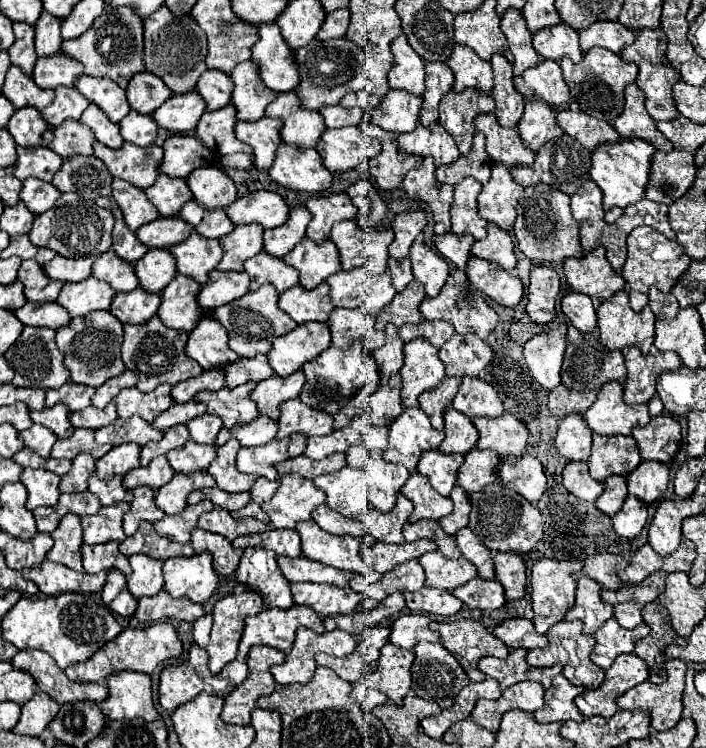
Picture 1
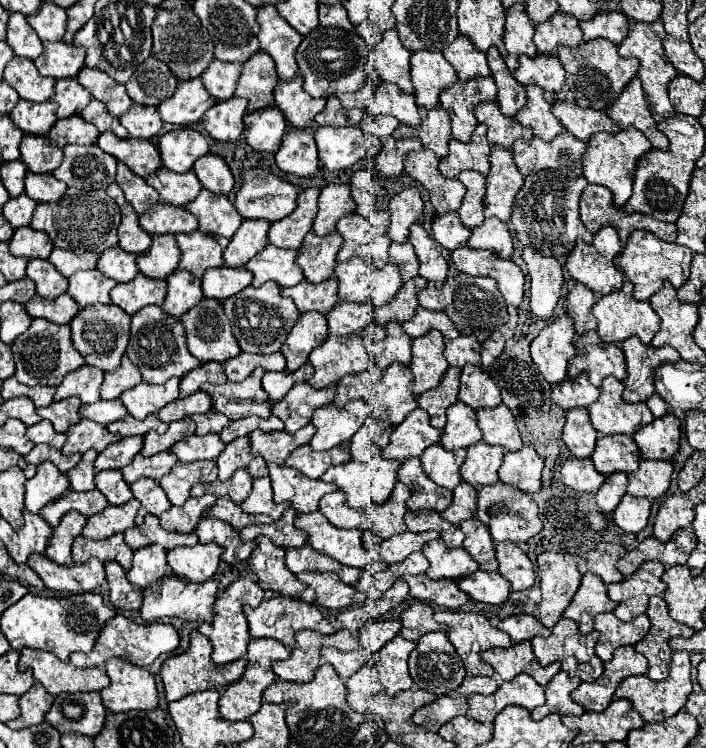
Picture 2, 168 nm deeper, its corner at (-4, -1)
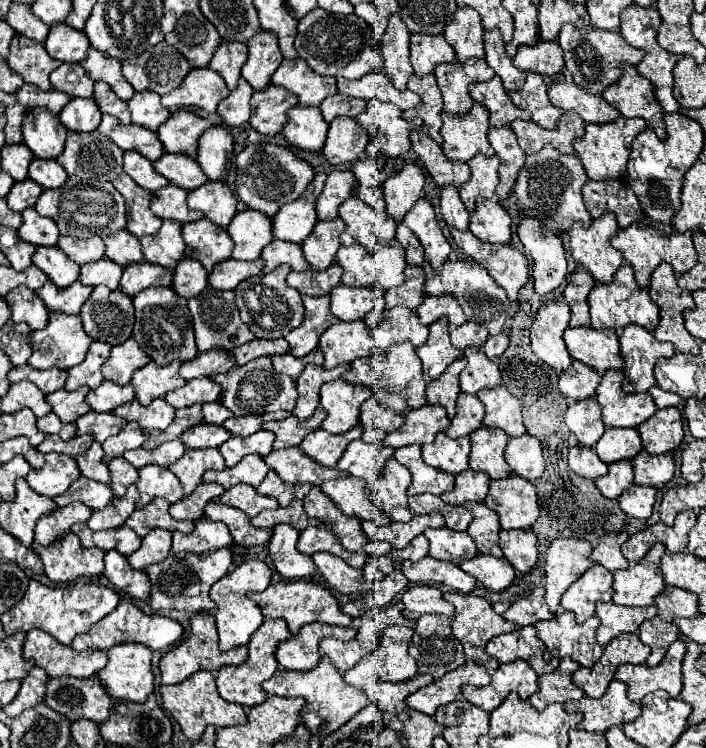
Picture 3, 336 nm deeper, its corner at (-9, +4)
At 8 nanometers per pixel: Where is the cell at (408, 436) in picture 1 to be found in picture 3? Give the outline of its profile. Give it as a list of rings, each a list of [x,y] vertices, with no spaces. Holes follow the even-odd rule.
[[[422,406],[422,408],[414,408],[406,414],[404,424],[388,434],[382,442],[386,446],[392,448],[400,448],[400,446],[408,446],[408,444],[432,444],[438,432],[444,432],[448,428],[450,420],[446,416],[446,410],[442,406]]]

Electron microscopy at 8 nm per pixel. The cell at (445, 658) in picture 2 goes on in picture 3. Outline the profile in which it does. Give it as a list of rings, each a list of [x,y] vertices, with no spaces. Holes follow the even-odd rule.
[[[422,616],[416,622],[410,654],[418,664],[420,674],[430,674],[434,680],[460,668],[466,658],[462,644],[454,638],[450,618],[446,616]]]

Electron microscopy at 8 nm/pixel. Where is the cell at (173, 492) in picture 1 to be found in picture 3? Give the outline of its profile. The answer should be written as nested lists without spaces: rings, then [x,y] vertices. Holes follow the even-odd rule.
[[[206,448],[206,450],[186,450],[180,460],[170,464],[168,470],[174,472],[174,476],[180,480],[184,496],[190,496],[204,472],[222,468],[226,468],[222,454],[216,448]]]

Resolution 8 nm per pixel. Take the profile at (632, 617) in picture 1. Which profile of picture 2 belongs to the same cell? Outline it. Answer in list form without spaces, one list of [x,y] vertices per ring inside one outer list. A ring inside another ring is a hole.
[[[659,561],[643,563],[629,579],[609,585],[609,597],[617,603],[615,615],[621,621],[631,621],[647,611],[649,597],[663,595],[665,583],[661,581],[665,567]]]

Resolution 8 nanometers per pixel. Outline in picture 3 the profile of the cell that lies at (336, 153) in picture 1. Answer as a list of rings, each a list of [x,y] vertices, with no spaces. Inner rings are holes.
[[[350,118],[332,120],[328,140],[324,144],[324,156],[330,164],[344,164],[358,160],[368,144],[368,132]]]

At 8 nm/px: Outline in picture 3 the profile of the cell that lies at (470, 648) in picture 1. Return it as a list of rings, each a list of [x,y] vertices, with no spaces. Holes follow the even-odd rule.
[[[446,592],[442,598],[446,602],[450,602],[450,604],[454,604],[454,608],[456,608],[456,614],[454,614],[454,620],[452,620],[452,634],[462,642],[466,658],[472,660],[474,664],[482,664],[490,674],[494,674],[498,670],[500,662],[494,656],[486,654],[486,644],[494,636],[500,636],[500,634],[506,634],[506,632],[514,632],[516,626],[512,622],[504,620],[502,616],[498,616],[484,598],[470,596],[470,594],[456,594],[456,592]]]

